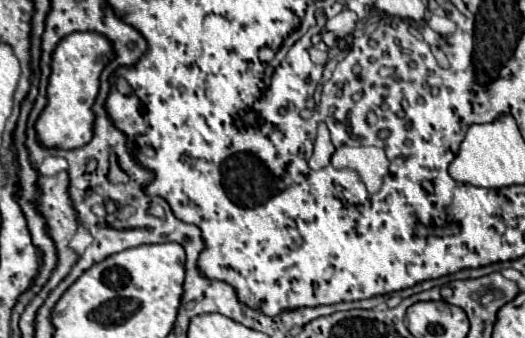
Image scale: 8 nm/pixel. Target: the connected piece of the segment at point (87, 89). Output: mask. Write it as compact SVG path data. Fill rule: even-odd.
M74 32L66 36L54 50L52 74L48 80L48 106L36 122L38 138L48 148L80 148L94 136L94 112L92 106L100 92L100 74L114 60L112 42L96 32ZM86 48L90 48L90 82L82 80L86 72Z

